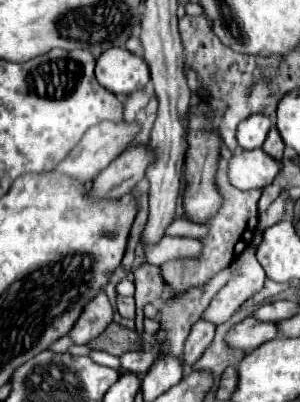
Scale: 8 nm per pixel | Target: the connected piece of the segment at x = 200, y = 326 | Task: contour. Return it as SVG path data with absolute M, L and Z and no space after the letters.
M198 321L192 325L192 331L184 343L182 353L182 365L186 371L190 371L192 365L202 357L212 339L214 339L214 325L206 325L206 321Z

